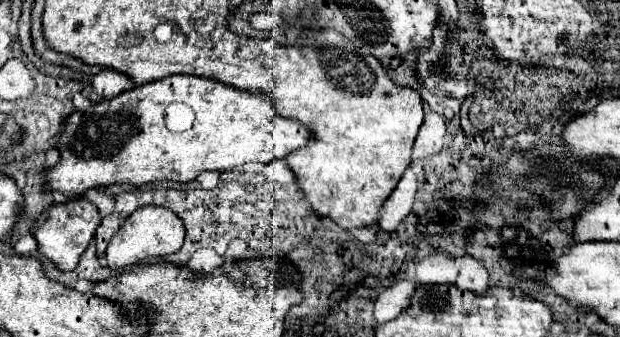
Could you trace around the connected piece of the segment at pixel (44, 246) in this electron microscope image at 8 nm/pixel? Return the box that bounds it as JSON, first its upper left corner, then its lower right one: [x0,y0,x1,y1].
[31,199,101,271]

